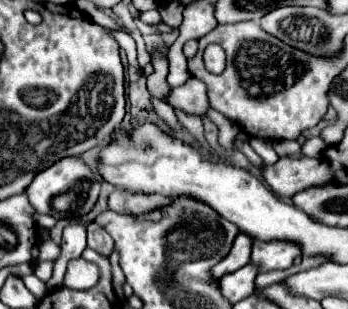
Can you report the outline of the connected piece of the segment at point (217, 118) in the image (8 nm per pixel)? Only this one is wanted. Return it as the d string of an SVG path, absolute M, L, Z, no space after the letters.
M212 108L208 110L206 116L211 122L215 122L219 126L219 144L225 150L231 150L233 142L235 142L235 136L241 132L241 128L235 122L231 122L229 118L225 118L223 114L219 114L217 110Z

